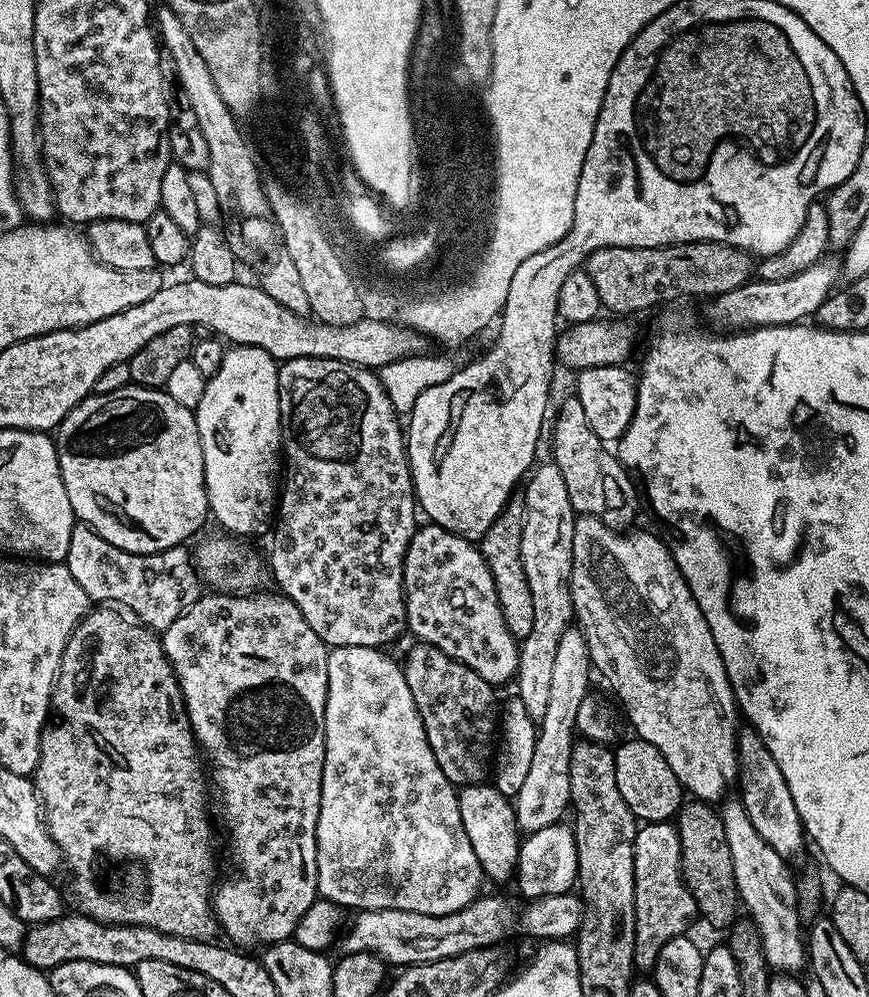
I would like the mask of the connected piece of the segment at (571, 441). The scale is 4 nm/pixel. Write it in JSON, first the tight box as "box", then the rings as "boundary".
{"box":[551,394,638,531],"boundary":[[[568,394],[556,412],[556,421],[552,424],[551,459],[558,470],[562,470],[570,504],[576,515],[594,516],[616,531],[633,525],[631,522],[638,510],[638,490],[628,476],[629,469],[620,463],[613,449],[603,444],[594,430],[590,430],[582,402],[578,402],[574,394]]]}

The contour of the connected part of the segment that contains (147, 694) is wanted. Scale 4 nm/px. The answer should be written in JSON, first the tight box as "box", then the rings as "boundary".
{"box":[34,606,218,940],"boundary":[[[96,606],[80,621],[80,625],[68,635],[62,654],[60,673],[52,687],[50,719],[44,725],[40,739],[40,757],[34,773],[36,795],[39,796],[48,833],[60,847],[60,855],[66,865],[66,872],[72,875],[72,896],[83,915],[100,920],[104,924],[133,924],[153,928],[162,934],[191,940],[212,940],[218,932],[216,913],[212,907],[216,860],[212,857],[212,824],[204,813],[208,804],[208,792],[204,789],[206,772],[200,769],[201,757],[198,745],[192,735],[188,713],[184,710],[184,695],[172,663],[166,658],[161,637],[151,628],[145,628],[123,611],[112,606]]]}

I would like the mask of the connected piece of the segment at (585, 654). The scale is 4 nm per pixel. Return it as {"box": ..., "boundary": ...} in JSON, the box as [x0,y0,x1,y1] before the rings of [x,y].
{"box":[514,626,594,834],"boundary":[[[569,626],[558,642],[554,675],[550,683],[549,706],[546,709],[546,716],[538,724],[534,759],[531,760],[530,770],[522,782],[522,790],[518,790],[514,797],[516,824],[521,833],[529,834],[551,824],[561,823],[565,819],[564,811],[569,811],[570,758],[574,737],[577,735],[578,706],[582,706],[582,698],[590,694],[588,679],[591,676],[594,676],[594,669],[586,638],[579,627]]]}

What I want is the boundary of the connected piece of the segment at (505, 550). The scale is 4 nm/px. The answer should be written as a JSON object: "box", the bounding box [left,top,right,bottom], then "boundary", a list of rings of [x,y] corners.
{"box":[480,499,534,642],"boundary":[[[521,499],[509,501],[500,516],[495,520],[490,530],[485,532],[480,541],[480,549],[490,566],[491,576],[494,578],[495,590],[498,593],[498,602],[502,607],[502,616],[506,621],[507,629],[518,642],[528,638],[534,625],[532,595],[524,574],[520,556],[520,544],[524,524],[524,504]]]}

